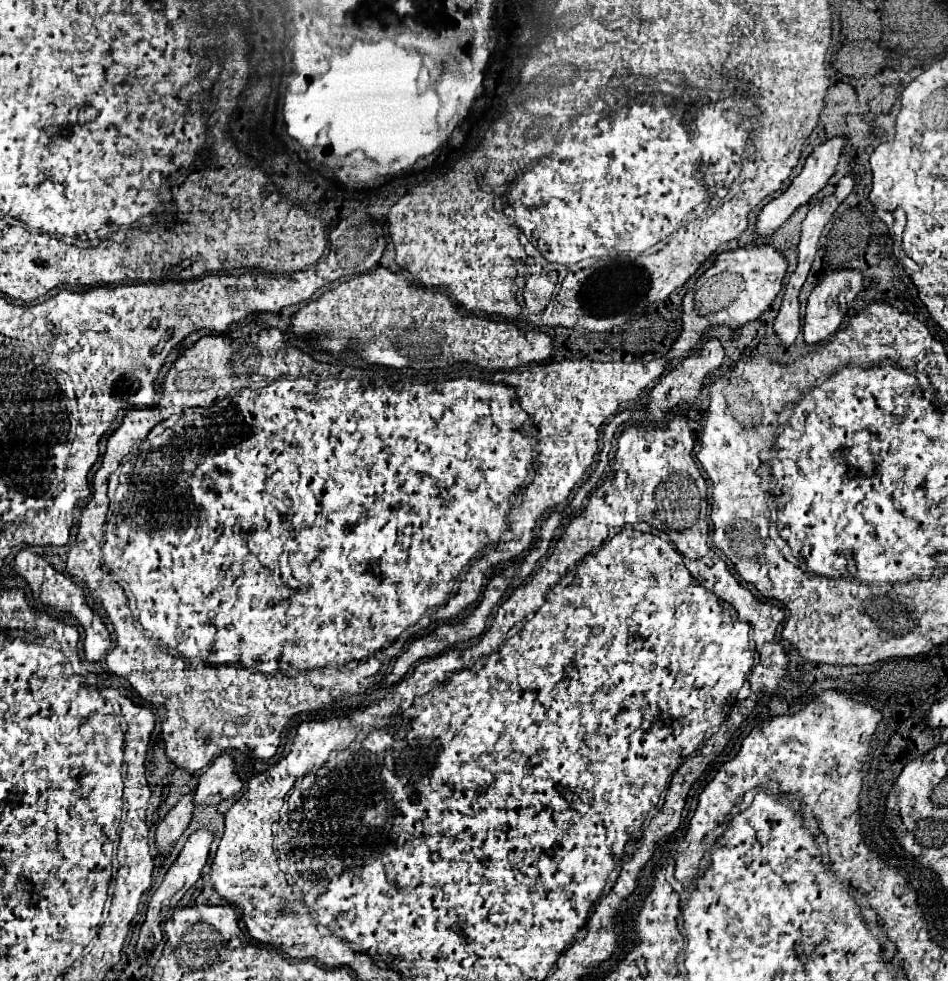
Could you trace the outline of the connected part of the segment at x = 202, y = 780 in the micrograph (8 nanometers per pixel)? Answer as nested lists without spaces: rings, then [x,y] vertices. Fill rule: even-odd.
[[[223,753],[215,759],[215,763],[199,777],[199,785],[195,791],[195,803],[213,805],[227,797],[233,797],[241,791],[243,781],[235,771],[235,761],[231,755]]]

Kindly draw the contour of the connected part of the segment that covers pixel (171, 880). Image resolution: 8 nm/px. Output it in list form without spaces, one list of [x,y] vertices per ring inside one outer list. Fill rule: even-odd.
[[[205,829],[195,831],[195,833],[187,839],[187,843],[185,843],[181,855],[177,857],[177,861],[175,861],[175,863],[169,867],[169,871],[165,873],[163,883],[161,883],[159,889],[153,893],[153,897],[151,897],[151,901],[149,901],[149,907],[147,907],[147,919],[145,919],[143,927],[141,927],[141,935],[139,935],[139,941],[137,941],[137,953],[139,953],[139,955],[141,955],[143,949],[147,947],[147,933],[153,937],[153,943],[159,943],[159,941],[161,941],[161,919],[169,913],[169,909],[173,909],[173,907],[179,903],[179,899],[185,895],[185,891],[187,891],[189,887],[193,887],[195,881],[201,877],[201,869],[203,869],[203,865],[207,863],[207,855],[209,855],[211,843],[213,843],[213,833],[211,833],[211,831],[205,831]]]

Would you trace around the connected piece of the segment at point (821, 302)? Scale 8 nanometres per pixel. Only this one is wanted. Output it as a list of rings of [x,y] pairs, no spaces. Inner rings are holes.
[[[841,269],[835,273],[829,273],[823,277],[823,281],[811,291],[809,301],[807,301],[807,313],[805,313],[805,327],[803,327],[803,335],[807,343],[817,343],[829,335],[833,335],[837,331],[837,327],[841,325],[845,311],[849,309],[849,305],[853,303],[855,295],[861,291],[863,287],[863,275],[859,271],[851,271],[851,269]]]

